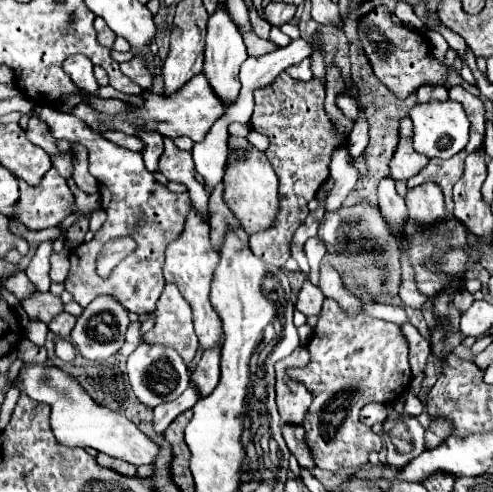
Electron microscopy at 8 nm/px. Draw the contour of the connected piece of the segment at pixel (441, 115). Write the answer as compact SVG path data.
M430 101L430 103L418 103L410 111L410 117L414 121L414 149L426 157L440 157L450 159L456 153L460 153L468 143L468 129L470 121L456 101Z

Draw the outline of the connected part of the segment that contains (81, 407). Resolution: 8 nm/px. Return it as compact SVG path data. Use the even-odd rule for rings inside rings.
M24 365L20 371L16 383L20 383L20 391L26 393L34 401L48 403L52 407L50 413L50 425L54 429L54 435L62 445L70 447L92 447L96 451L104 451L112 457L120 457L134 465L154 463L160 455L160 445L154 443L150 437L146 437L130 419L124 415L110 411L102 405L96 405L92 397L62 369L52 365Z

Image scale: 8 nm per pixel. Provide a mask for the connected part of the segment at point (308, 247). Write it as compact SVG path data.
M312 237L304 245L304 253L306 253L306 259L310 263L310 271L312 271L312 269L318 269L320 267L322 257L326 255L326 247L324 247L324 243L318 237Z

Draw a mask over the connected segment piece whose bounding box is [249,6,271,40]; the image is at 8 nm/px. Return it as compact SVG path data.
M255 6L249 8L249 17L250 22L254 27L255 34L262 39L270 40L269 32L271 30L271 25L260 18L258 15L258 10Z

